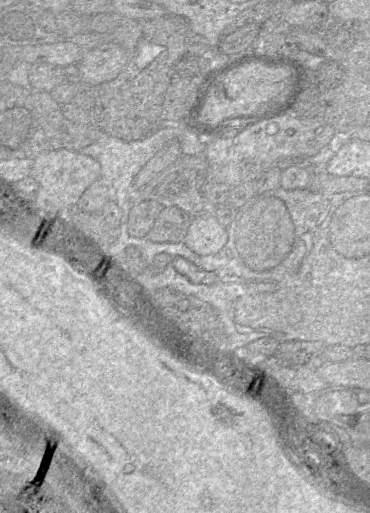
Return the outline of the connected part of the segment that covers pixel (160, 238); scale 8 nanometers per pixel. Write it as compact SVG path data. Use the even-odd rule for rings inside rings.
M164 205L146 238L153 242L183 242L192 218L175 205Z

